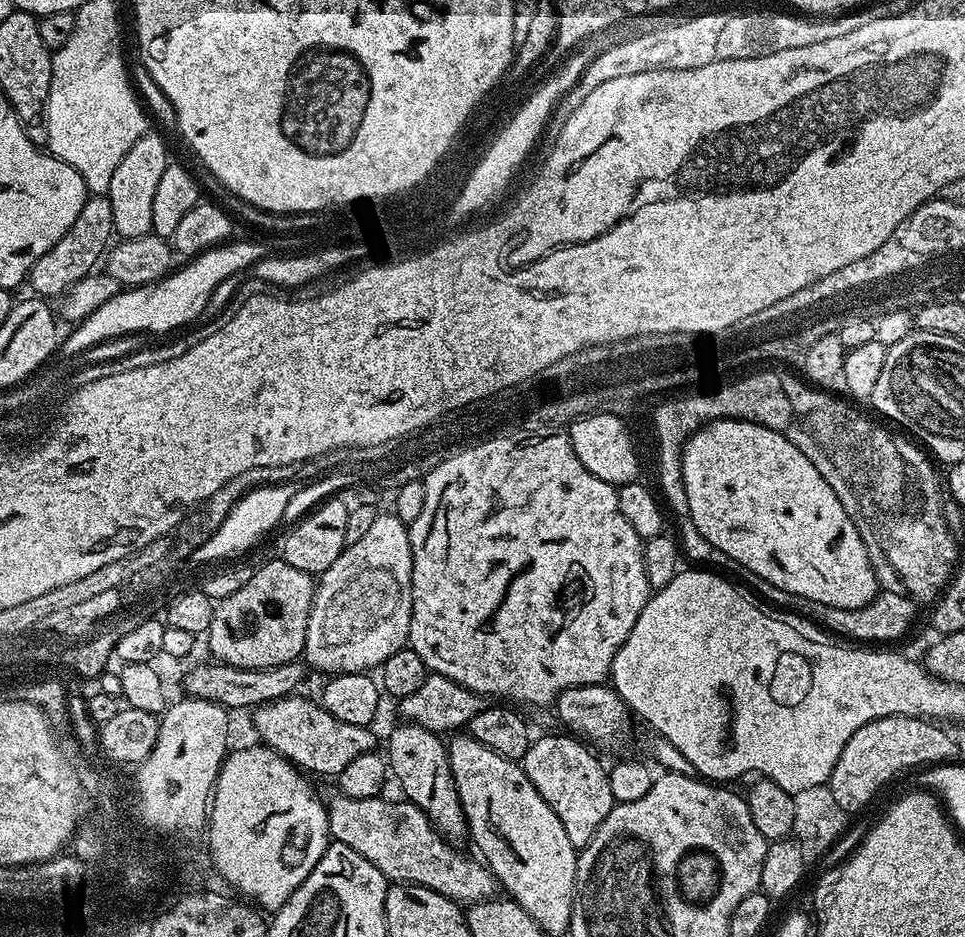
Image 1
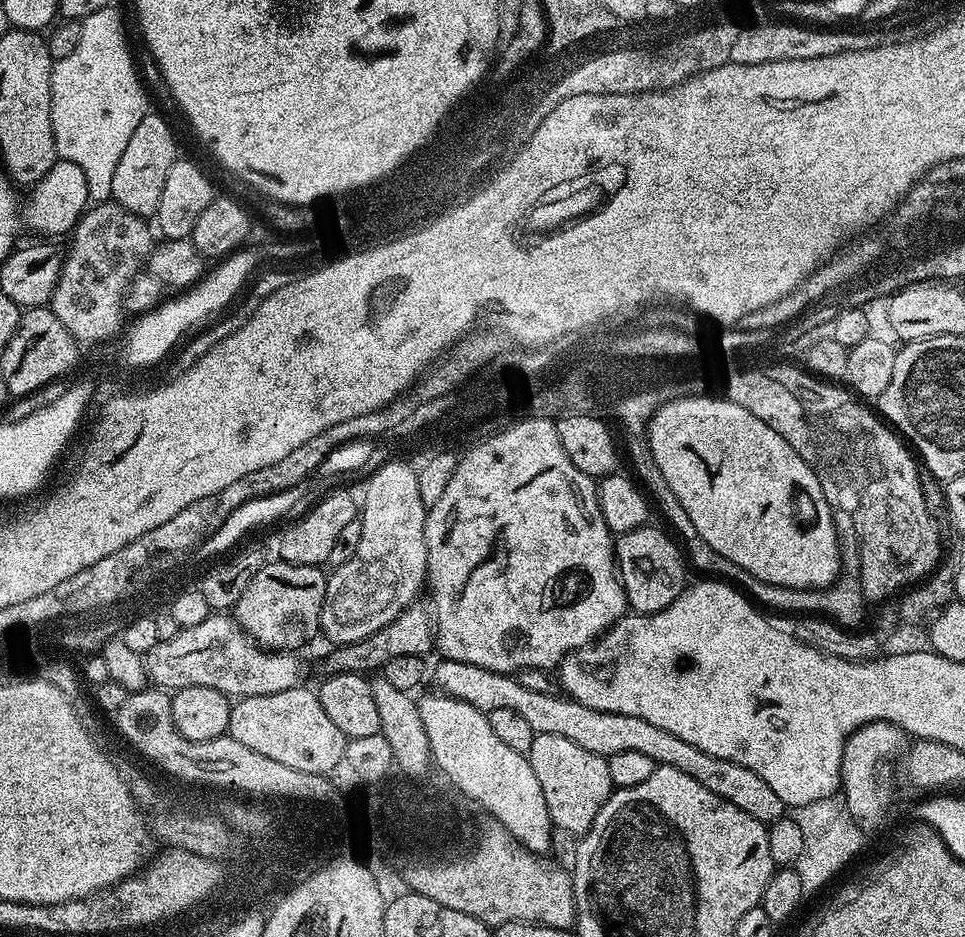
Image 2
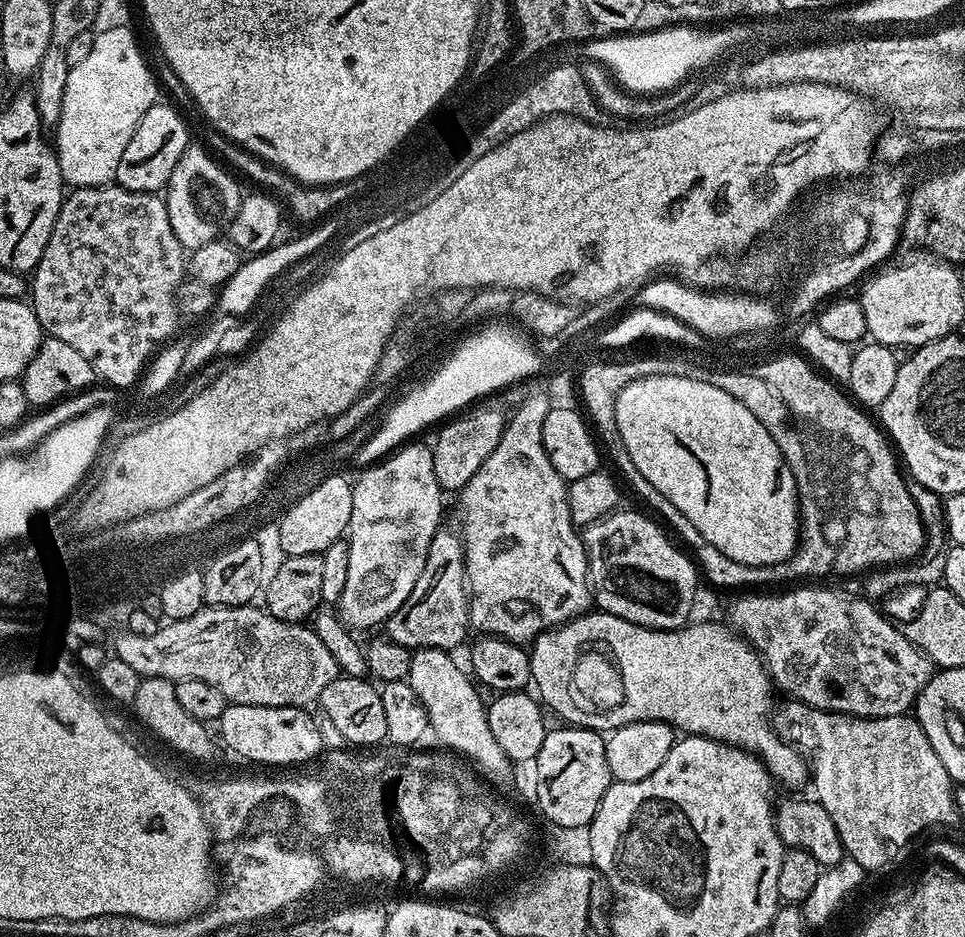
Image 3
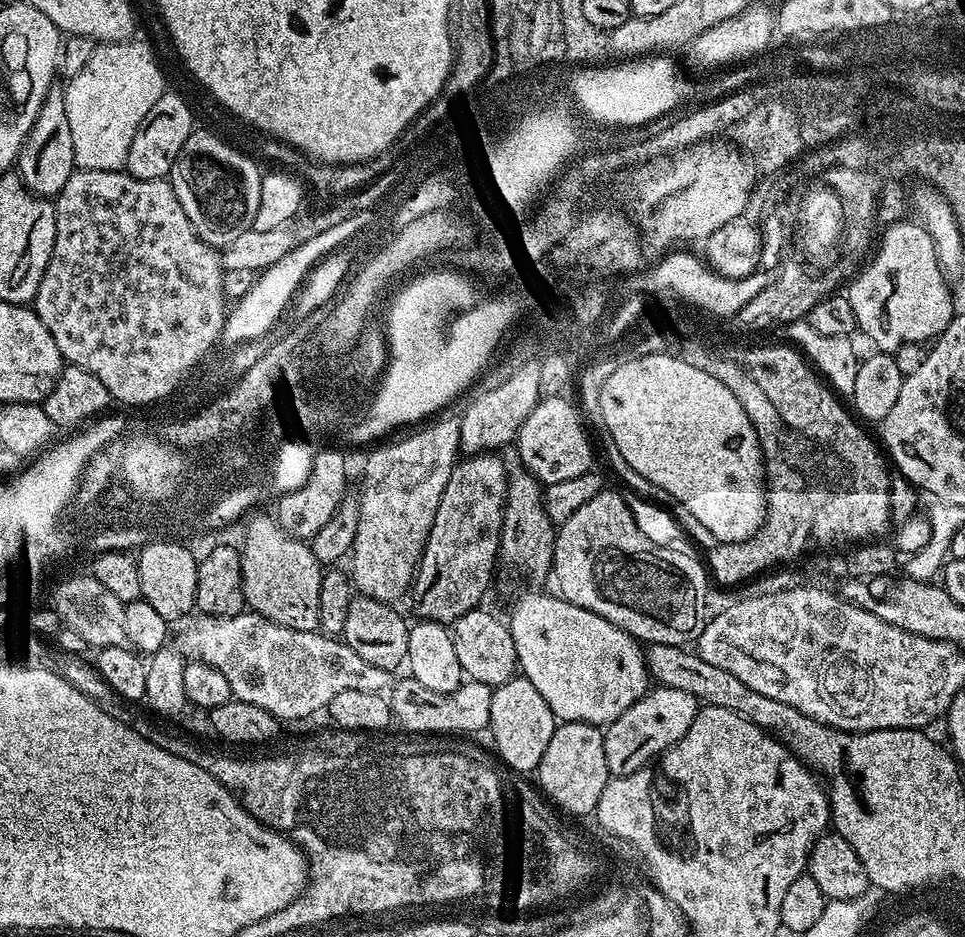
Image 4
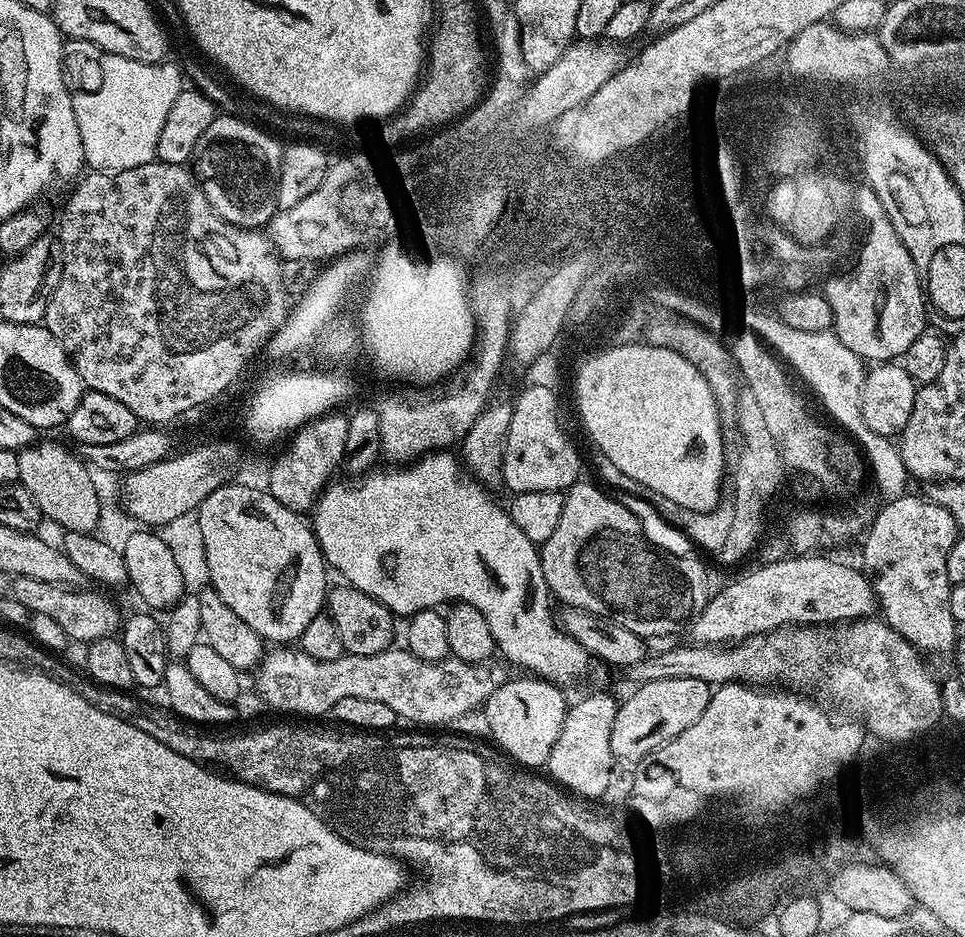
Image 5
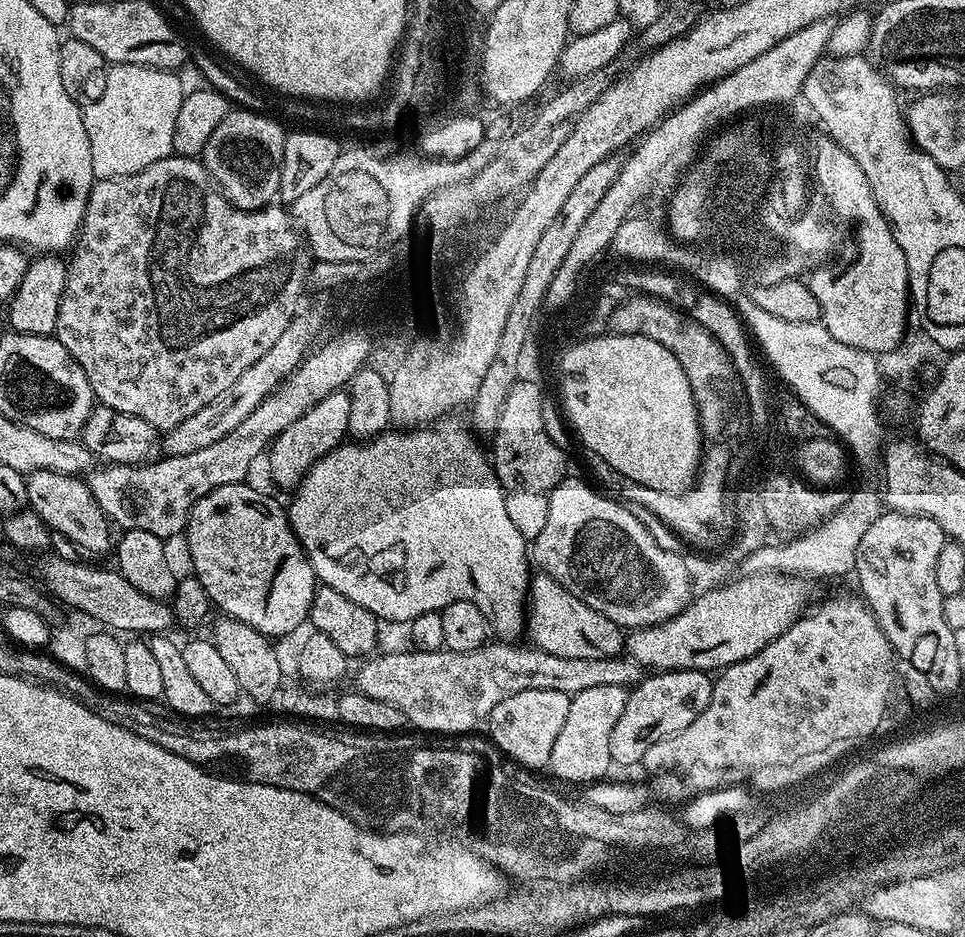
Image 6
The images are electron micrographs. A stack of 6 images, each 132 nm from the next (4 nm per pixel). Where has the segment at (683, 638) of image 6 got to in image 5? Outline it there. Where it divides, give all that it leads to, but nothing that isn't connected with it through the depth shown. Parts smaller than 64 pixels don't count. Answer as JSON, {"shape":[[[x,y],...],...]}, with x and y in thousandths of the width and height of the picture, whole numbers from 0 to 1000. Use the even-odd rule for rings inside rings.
{"shape":[[[838,591],[802,600],[801,603],[788,602],[780,610],[756,620],[747,632],[739,631],[734,645],[715,663],[716,682],[723,687],[754,689],[772,683],[774,679],[784,679],[823,666],[842,665],[852,668],[857,664],[882,664],[903,658],[910,649],[908,631],[904,628],[903,619],[890,605],[882,606],[881,603],[874,602],[870,598],[861,598],[856,592],[858,591]]]}

